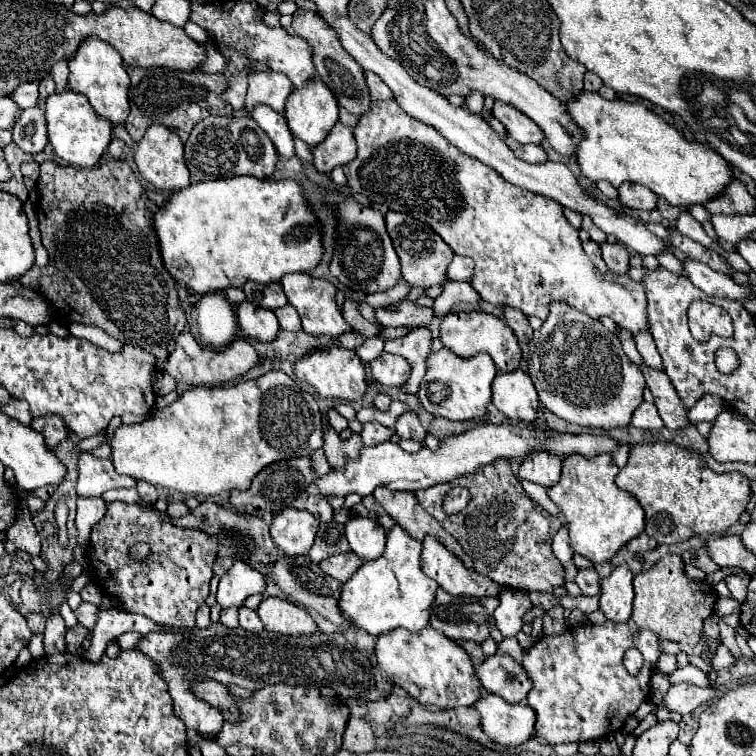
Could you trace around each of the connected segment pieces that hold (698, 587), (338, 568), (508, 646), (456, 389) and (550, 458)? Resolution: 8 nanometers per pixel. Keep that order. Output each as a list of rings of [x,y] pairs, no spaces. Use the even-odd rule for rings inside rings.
[[[665,554],[645,572],[635,574],[633,578],[635,602],[631,622],[639,628],[651,628],[659,638],[679,642],[683,646],[695,646],[703,634],[703,622],[715,612],[717,592],[711,584],[691,580],[685,574],[685,564],[677,554]]]
[[[345,552],[345,554],[337,554],[337,556],[329,556],[325,560],[319,562],[319,568],[333,576],[339,582],[347,582],[363,564],[363,560],[359,560],[359,556],[355,556],[355,552]]]
[[[505,638],[505,640],[499,644],[499,652],[509,654],[509,656],[513,656],[517,662],[521,662],[521,660],[523,660],[523,652],[525,652],[525,650],[519,646],[517,638]]]
[[[443,348],[431,352],[427,360],[427,374],[419,386],[419,400],[427,412],[447,420],[473,420],[483,418],[485,408],[491,402],[491,382],[495,378],[495,362],[489,354],[477,354],[473,358],[459,358],[451,350]]]
[[[533,452],[519,466],[519,478],[537,482],[545,488],[559,482],[561,476],[561,460],[549,452]]]

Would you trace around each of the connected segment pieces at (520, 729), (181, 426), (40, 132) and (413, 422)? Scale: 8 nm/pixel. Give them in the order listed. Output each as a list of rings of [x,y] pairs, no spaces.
[[[487,694],[475,708],[481,714],[481,728],[497,744],[519,746],[535,732],[535,710],[525,702],[509,704],[495,694]]]
[[[269,372],[255,380],[239,382],[231,388],[225,386],[191,386],[171,406],[155,410],[143,424],[121,424],[109,446],[111,462],[117,474],[145,480],[159,488],[177,490],[185,496],[215,496],[231,490],[247,490],[257,472],[267,464],[311,456],[313,450],[323,446],[321,412],[315,398],[283,372]]]
[[[39,106],[23,110],[19,120],[13,126],[13,142],[31,154],[43,152],[47,146],[47,120],[45,112]]]
[[[405,412],[403,416],[399,416],[395,430],[401,438],[413,438],[413,440],[419,440],[419,442],[423,442],[425,436],[427,436],[427,430],[421,426],[415,412]]]

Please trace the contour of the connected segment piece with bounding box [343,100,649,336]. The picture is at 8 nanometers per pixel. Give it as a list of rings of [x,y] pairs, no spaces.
[[[395,100],[373,102],[371,112],[359,120],[353,132],[357,156],[343,166],[349,188],[373,202],[387,204],[391,210],[411,214],[431,226],[455,254],[469,256],[475,262],[471,286],[483,300],[501,308],[517,308],[523,314],[541,320],[547,318],[549,304],[557,300],[591,318],[609,316],[619,328],[633,336],[647,330],[649,320],[643,284],[631,280],[627,274],[599,272],[583,252],[577,230],[565,220],[563,208],[555,200],[509,184],[491,166],[459,152],[459,148],[449,144],[433,126],[411,118]]]

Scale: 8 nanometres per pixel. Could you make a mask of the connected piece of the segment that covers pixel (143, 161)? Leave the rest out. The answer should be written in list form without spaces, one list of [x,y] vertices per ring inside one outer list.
[[[153,124],[145,132],[145,136],[141,138],[141,142],[135,148],[133,160],[139,168],[139,174],[161,192],[177,192],[177,190],[187,188],[191,184],[189,170],[183,160],[183,142],[179,140],[179,136],[175,136],[175,132],[171,132],[163,124]]]

